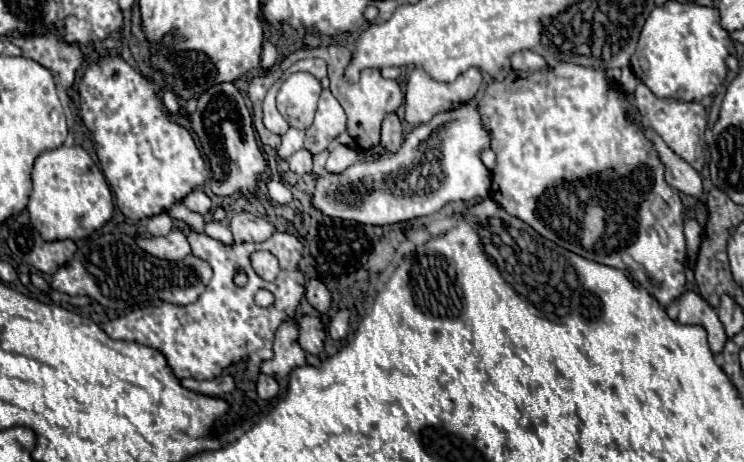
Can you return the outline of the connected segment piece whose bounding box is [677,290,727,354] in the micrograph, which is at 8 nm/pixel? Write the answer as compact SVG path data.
M687 290L679 298L679 318L677 320L681 324L699 324L699 326L703 326L709 334L711 350L715 354L721 352L727 336L725 336L725 328L723 328L721 320L717 318L717 310L711 304L707 304L707 300L703 300L693 290Z

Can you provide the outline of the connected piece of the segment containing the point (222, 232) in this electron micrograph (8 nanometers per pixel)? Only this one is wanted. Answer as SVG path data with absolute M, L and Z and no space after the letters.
M205 226L205 234L215 238L215 240L221 240L225 244L231 244L233 242L233 236L231 236L231 230L227 226Z

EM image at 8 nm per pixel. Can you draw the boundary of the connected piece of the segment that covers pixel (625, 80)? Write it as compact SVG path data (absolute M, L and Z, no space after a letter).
M623 68L623 76L621 76L621 80L619 80L621 90L625 90L625 92L635 92L637 84L639 84L637 76L635 76L629 68Z

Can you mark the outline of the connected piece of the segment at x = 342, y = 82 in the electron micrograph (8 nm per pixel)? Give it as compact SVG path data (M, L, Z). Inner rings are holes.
M333 46L327 52L325 62L329 66L331 92L339 98L339 104L343 106L343 110L347 114L347 130L345 130L341 140L347 146L355 146L355 150L367 150L367 148L379 144L381 122L383 122L385 114L395 112L401 106L403 94L401 94L399 84L395 80L383 78L377 68L365 68L361 72L361 80L359 82L345 80L345 70L347 70L347 64L351 64L351 56L353 56L353 52L347 46ZM377 82L379 82L379 86L377 86Z

